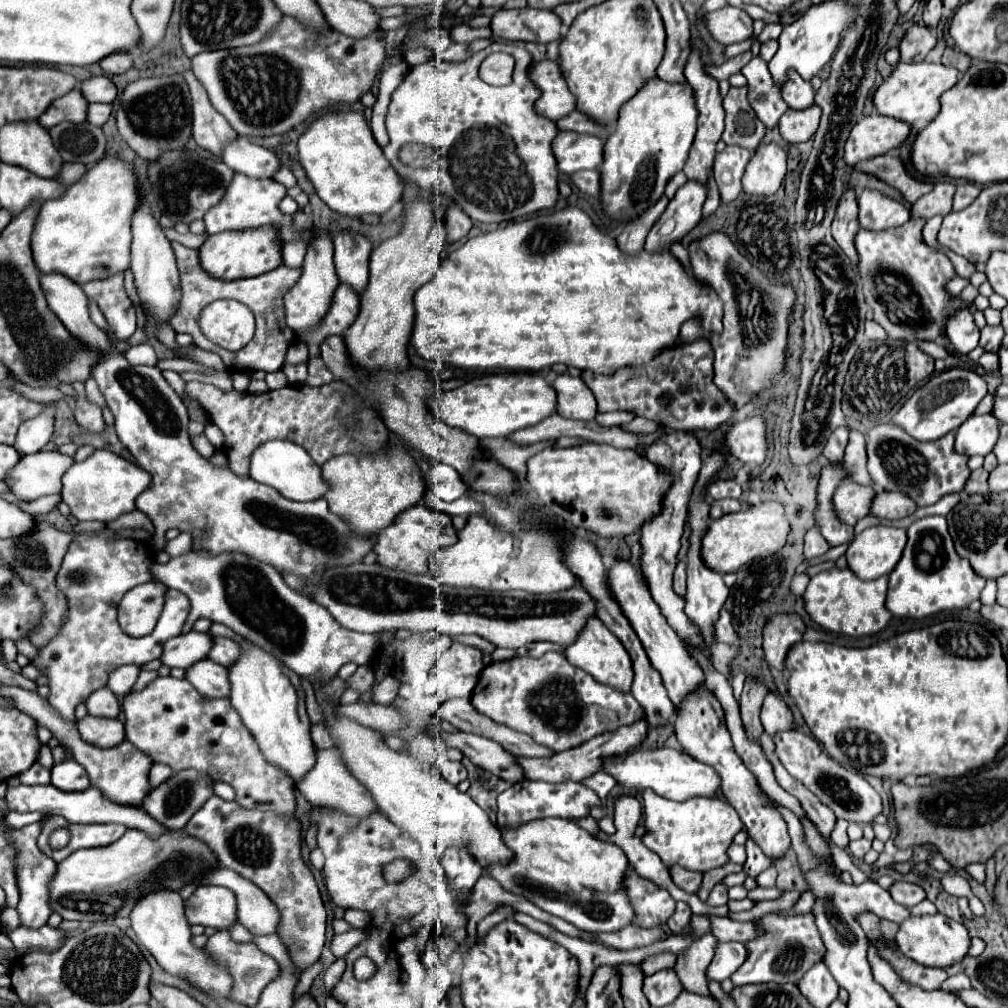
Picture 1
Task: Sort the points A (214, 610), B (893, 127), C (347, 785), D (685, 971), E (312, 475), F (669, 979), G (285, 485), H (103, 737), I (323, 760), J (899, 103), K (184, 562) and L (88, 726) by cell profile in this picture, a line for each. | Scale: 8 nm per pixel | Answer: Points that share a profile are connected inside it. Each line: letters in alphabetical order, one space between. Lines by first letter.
A K
B
C I
D
E G
F
H L
J

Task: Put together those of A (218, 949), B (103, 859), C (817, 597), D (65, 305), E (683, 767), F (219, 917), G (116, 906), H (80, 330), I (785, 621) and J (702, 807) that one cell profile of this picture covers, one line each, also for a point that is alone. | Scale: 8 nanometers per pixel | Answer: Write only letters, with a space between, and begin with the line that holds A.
A
B G
C
D H
E
F
I
J

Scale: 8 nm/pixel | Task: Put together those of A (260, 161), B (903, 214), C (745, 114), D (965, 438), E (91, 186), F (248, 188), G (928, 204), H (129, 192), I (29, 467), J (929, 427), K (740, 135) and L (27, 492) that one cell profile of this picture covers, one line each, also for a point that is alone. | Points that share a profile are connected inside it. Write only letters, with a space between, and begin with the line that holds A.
A
B
C K
D
E H
F
G
I L
J

